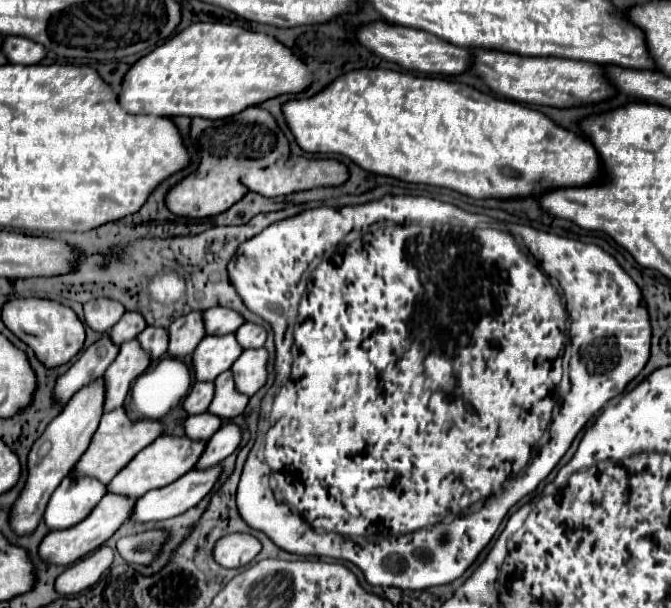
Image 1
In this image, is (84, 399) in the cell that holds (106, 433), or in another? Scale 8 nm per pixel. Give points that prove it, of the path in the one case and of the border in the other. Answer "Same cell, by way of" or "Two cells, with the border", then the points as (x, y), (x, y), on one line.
Two cells, with the border (73, 470), (80, 457), (84, 454), (84, 451), (88, 450), (103, 412)

